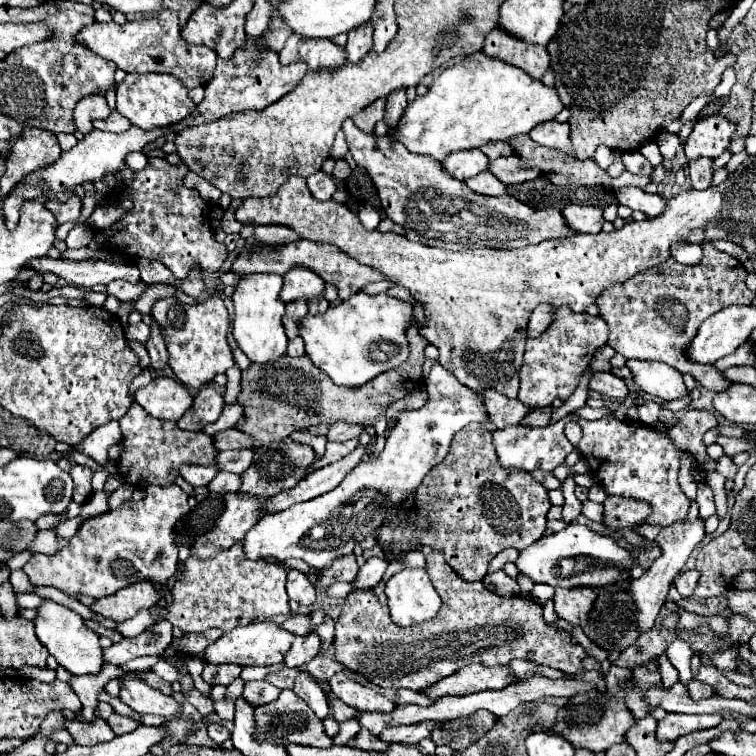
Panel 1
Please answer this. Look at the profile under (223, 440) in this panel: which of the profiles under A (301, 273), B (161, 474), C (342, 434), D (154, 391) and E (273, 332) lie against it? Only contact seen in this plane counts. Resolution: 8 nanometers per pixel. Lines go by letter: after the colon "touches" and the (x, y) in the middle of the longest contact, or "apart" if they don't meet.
A: apart
B: touches (213, 444)
C: apart
D: apart
E: apart

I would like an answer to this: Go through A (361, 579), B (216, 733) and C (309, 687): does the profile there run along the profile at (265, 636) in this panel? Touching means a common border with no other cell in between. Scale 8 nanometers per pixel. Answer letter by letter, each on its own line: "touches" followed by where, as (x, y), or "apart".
A: apart
B: apart
C: apart

